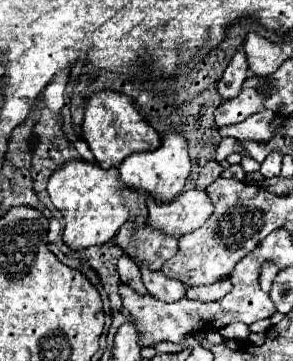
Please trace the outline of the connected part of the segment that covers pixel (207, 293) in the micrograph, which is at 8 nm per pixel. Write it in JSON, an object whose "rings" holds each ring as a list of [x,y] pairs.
{"rings":[[[222,279],[218,283],[210,283],[206,287],[186,287],[186,297],[188,299],[198,299],[198,301],[216,301],[224,297],[232,289],[232,283],[228,279]]]}

